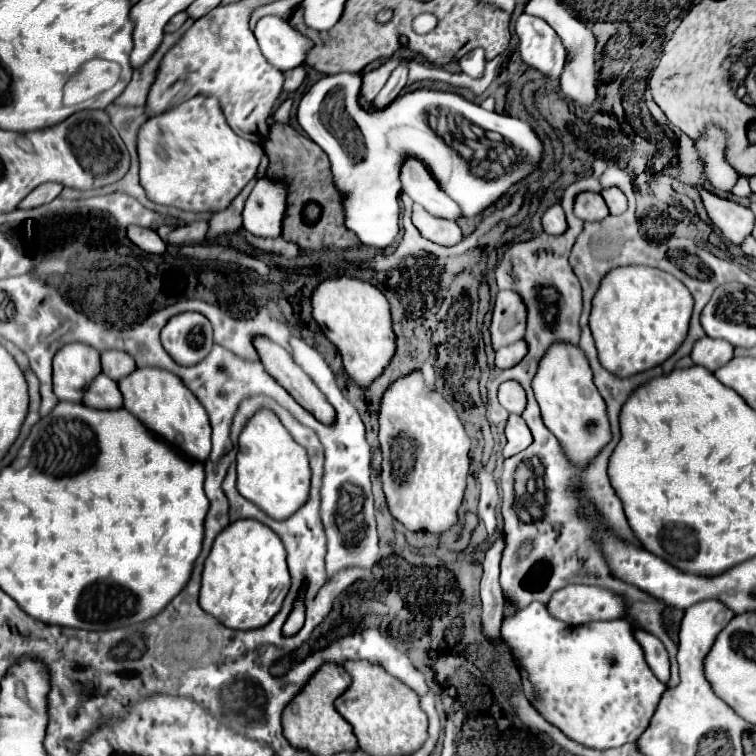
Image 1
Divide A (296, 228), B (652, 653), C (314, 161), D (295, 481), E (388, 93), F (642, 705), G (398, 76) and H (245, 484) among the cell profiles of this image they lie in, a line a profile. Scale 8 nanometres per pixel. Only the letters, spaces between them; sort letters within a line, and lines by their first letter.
A C
B
D H
E G
F

